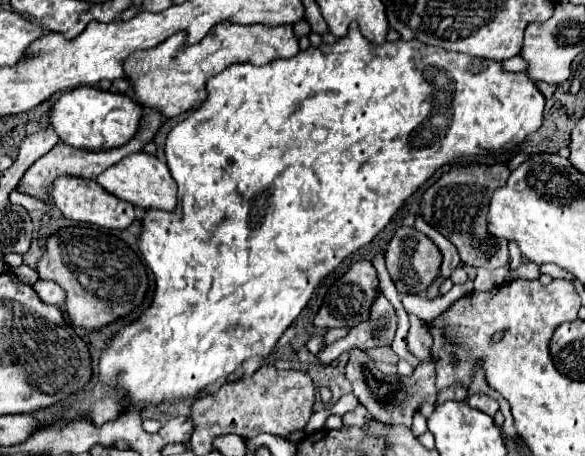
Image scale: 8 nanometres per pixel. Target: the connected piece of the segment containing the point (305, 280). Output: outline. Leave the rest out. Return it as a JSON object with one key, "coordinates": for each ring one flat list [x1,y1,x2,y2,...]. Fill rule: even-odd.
{"coordinates":[[353,22,351,26,349,26,349,34,345,36,345,38,339,38,333,46,329,46,329,44,323,44,323,46,319,46,319,48,309,48,309,50,305,50,305,52,297,52,293,58,277,58,277,60,273,60,273,62,269,62,269,64,265,64,265,66,255,66,255,64,251,64,251,62,243,62,243,64,231,64,229,68,225,68,225,72,219,72,217,76,213,76,213,78,209,78,209,84,207,84,207,100,197,108,197,110,193,110,193,114,189,116,189,118,185,118,183,122,179,122,169,134,167,134,167,140,165,140,165,158,167,158,167,166,169,166,169,170,171,170,171,176,175,178,175,182,177,182,177,208,175,210,171,210,171,212,167,212,167,210,153,210,153,208,147,208,145,210,145,216,143,216,143,220,141,220,141,232,139,232,139,236,137,236,137,248,139,248,139,252,143,254,143,258,145,258,145,262,149,264,149,268,153,270,153,276,155,276,155,292,153,292,153,300,151,300,151,306,137,318,137,320,133,320,133,322,129,322,129,324,125,324,121,330,117,330,107,342,105,342,105,348,101,350,101,356,99,356,99,382,97,382,97,386,89,392,89,394,85,394,81,400,77,400,77,402,73,402,73,404,69,404,69,406,65,406,63,408,63,418,65,418,65,414,69,414,69,412,73,412,77,418,85,418,85,420,89,420,89,422,93,422,93,424,97,424,97,428,101,426,101,424,105,424,105,422,113,422,113,420,117,420,117,416,123,416,125,412,129,412,129,410,137,410,137,412,141,412,141,410,145,410,145,408,149,408,149,406,159,406,159,404,163,404,163,402,175,402,175,400,183,400,183,398,191,398,191,396,195,396,195,394,199,394,201,390,205,390,209,384,213,384,215,380,221,380,221,378,227,378,243,360,247,360,247,358,251,358,251,356,269,356,271,352,273,352,273,346,275,346,275,342,281,338,281,334,289,328,289,324,299,316,299,312,307,306,307,302,309,302,309,298,311,298,311,294,313,294,313,290,317,288,317,284,329,274,329,272,333,272,341,262,343,262,343,258,345,256,349,256,349,254,353,254,355,250,359,250,361,246,365,246,365,244,369,244,387,224,389,224,389,220,391,220,391,216,401,208,401,204,429,178,429,176,433,176,433,172,439,168,439,166,443,166,443,164,453,165,457,162,461,157,476,157,477,150,484,150,486,152,496,152,503,148,507,148,507,150,511,150,513,146,517,146,519,142,523,142,525,140,525,136,527,134,531,134,531,132,535,132,535,130,539,130,541,128,541,124,543,124,543,106,545,106,545,96,539,92,539,88,527,78,527,74,525,72,505,72,505,70,501,70,501,64,499,62,493,62,493,60,485,60,485,58,471,58,471,56,467,56,467,54,457,54,457,52,445,52,443,48,433,48,433,46,425,46,425,44,421,44,419,40,409,40,409,42,405,42,405,40,397,40,397,42,385,42,385,44,381,44,381,46,375,46,375,44,371,44,369,40,365,40,365,36,361,36,361,32,359,32,359,26],[315,128,327,128,327,138,323,140,323,142,317,142,317,140,313,140,311,138,311,132,315,130],[221,222,231,222,231,226,229,228,225,228,225,230,221,230,217,236,213,234,215,230,217,230,217,226,221,224]]}

